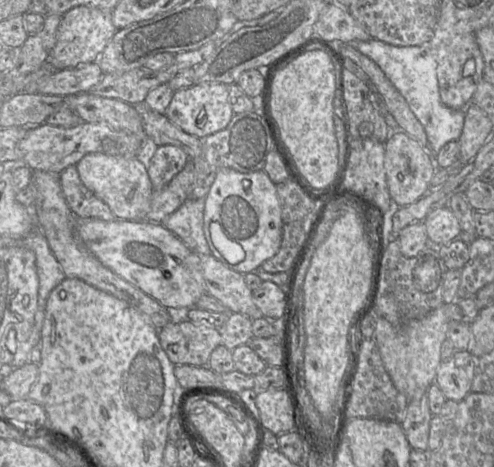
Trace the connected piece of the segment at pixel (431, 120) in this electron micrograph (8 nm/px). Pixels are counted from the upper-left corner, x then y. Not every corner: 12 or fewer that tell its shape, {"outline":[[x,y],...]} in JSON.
{"outline":[[355,44],[404,97],[433,159],[459,140],[465,110],[441,101],[429,44]]}

